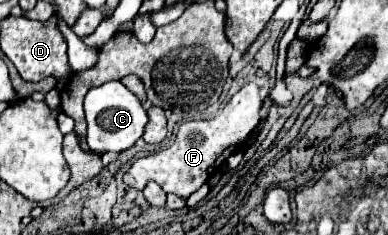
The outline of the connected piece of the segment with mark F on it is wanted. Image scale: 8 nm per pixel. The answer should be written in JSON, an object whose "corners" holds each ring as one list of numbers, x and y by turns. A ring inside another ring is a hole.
{"corners":[[255,82,245,84,221,110,211,120,191,120,183,122,179,126,179,132,175,136,175,142,169,148,163,148,161,152,137,158,131,168,125,172,123,180,127,186,143,190,149,180,155,180,165,192,173,192,177,196,187,198,191,192,195,192,215,168,219,168,237,148,243,144,243,140,251,134,251,130,259,124,261,120,261,106,263,106,263,96,261,88]]}

